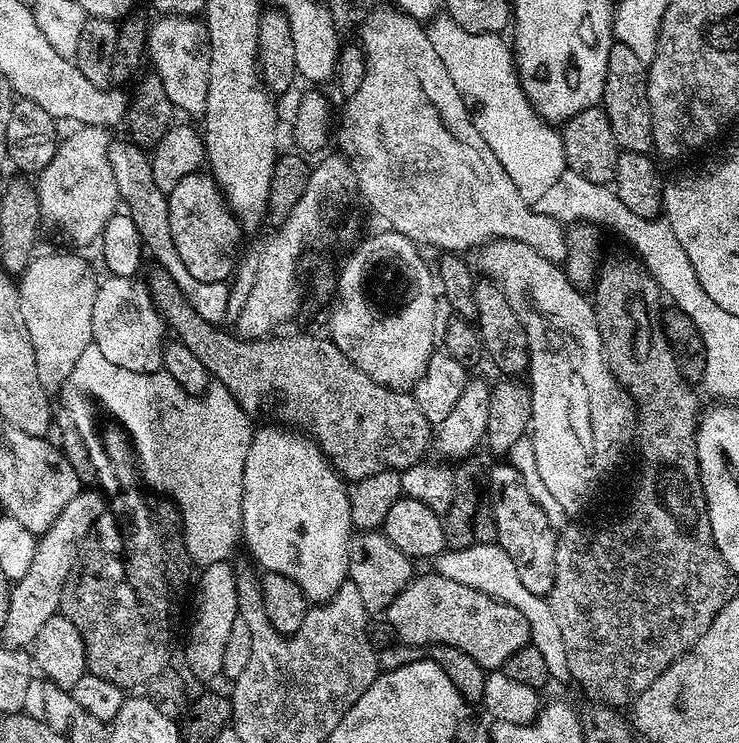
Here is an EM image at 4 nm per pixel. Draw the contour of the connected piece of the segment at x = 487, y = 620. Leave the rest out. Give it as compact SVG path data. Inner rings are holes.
M442 574L413 578L402 594L390 602L386 619L394 626L399 643L419 648L430 644L454 646L470 654L486 670L503 669L510 654L518 654L518 650L530 643L530 622L517 608Z

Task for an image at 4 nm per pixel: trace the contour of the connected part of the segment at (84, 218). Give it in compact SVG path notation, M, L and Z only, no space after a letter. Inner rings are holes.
M81 124L71 130L73 132L65 140L63 137L57 143L50 166L38 173L34 183L41 217L47 223L49 220L66 239L76 244L88 244L91 240L101 239L101 232L111 216L118 212L121 199L108 157L109 129Z

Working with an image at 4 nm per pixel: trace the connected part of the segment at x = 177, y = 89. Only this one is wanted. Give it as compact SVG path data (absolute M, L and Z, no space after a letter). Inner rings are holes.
M160 16L149 27L147 59L152 59L154 75L162 82L166 98L170 98L173 109L189 112L196 118L203 117L206 106L206 86L210 82L210 50L208 49L208 26L203 19L187 16Z

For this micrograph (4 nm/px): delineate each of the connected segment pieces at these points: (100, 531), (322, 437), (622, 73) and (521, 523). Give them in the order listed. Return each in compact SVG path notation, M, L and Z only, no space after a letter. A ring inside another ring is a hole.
M134 487L115 493L107 501L104 513L79 544L75 564L62 586L59 615L70 618L70 622L78 626L78 634L82 634L86 648L88 671L98 678L106 678L106 682L114 682L114 686L125 690L143 689L173 663L176 615L184 595L190 592L190 561L183 527L184 519L173 500Z
M156 266L153 267L153 272L146 276L146 283L152 301L156 309L160 311L160 317L165 322L169 329L172 328L175 335L190 349L194 354L198 354L198 362L202 362L202 366L208 368L209 375L214 377L219 383L224 384L230 390L232 397L242 406L242 410L249 414L260 412L263 408L273 408L276 412L285 412L288 416L293 416L300 425L305 429L310 430L310 435L315 440L319 448L324 449L324 454L328 461L332 463L332 467L340 473L345 481L355 482L362 478L370 478L370 474L378 474L379 472L390 472L393 470L403 470L409 468L411 464L416 464L421 461L424 451L430 448L434 440L434 425L428 421L426 414L422 414L422 410L418 410L418 402L415 395L411 391L393 392L391 388L382 386L378 382L374 382L374 378L370 378L370 374L366 374L362 370L358 370L358 366L354 366L354 362L350 362L350 358L346 354L342 354L342 350L338 350L338 346L327 335L311 336L308 332L296 332L293 336L280 336L284 334L276 334L271 338L263 340L242 340L237 338L231 331L223 332L223 327L211 324L206 318L202 318L202 314L198 314L198 310L194 310L194 306L190 306L190 302L186 298L186 294L178 286L178 282L174 282L174 278L165 270L165 268Z
M615 42L610 46L610 58L606 58L602 107L606 118L610 118L610 130L614 130L614 142L621 152L648 154L653 151L652 115L648 101L648 66L627 46Z
M510 462L496 464L486 472L488 496L492 499L492 513L496 530L495 543L500 545L506 554L510 554L510 562L514 562L518 570L518 578L533 594L547 598L554 586L554 550L556 549L557 529L546 518L526 490L526 482L522 482L522 474Z

